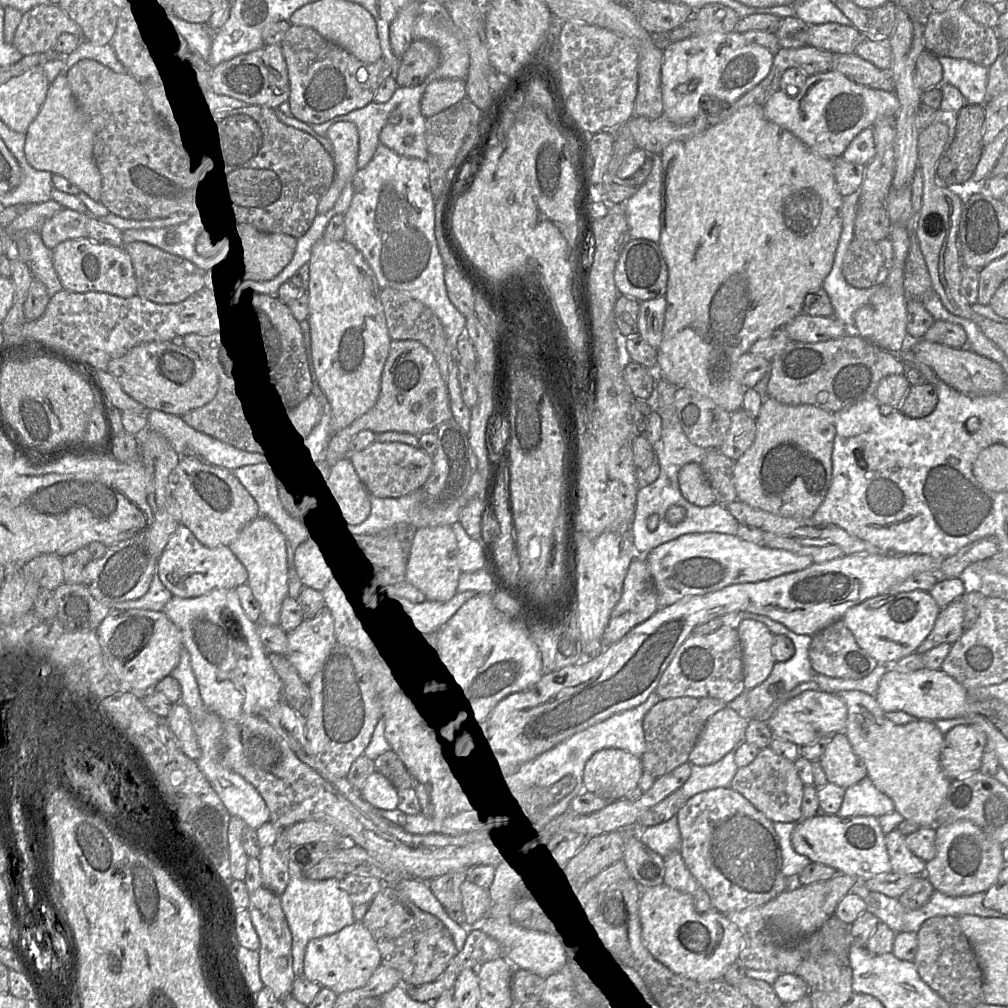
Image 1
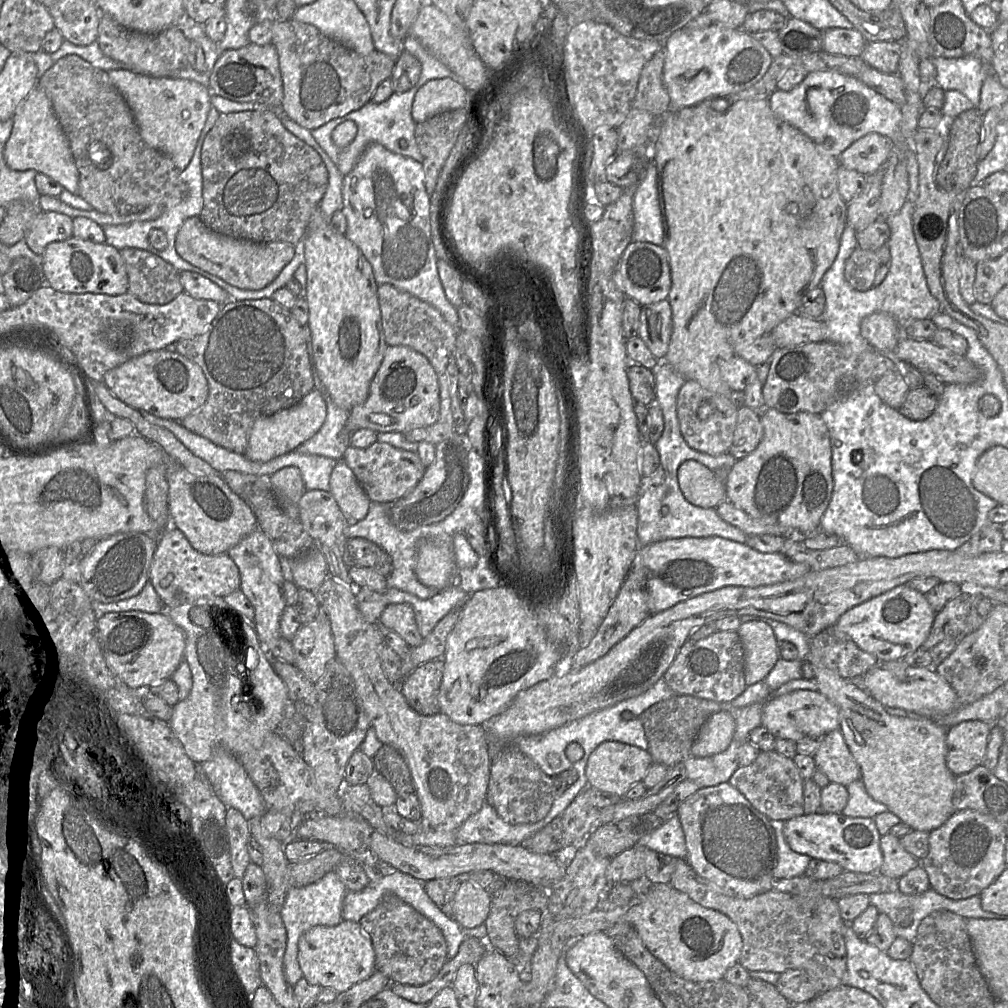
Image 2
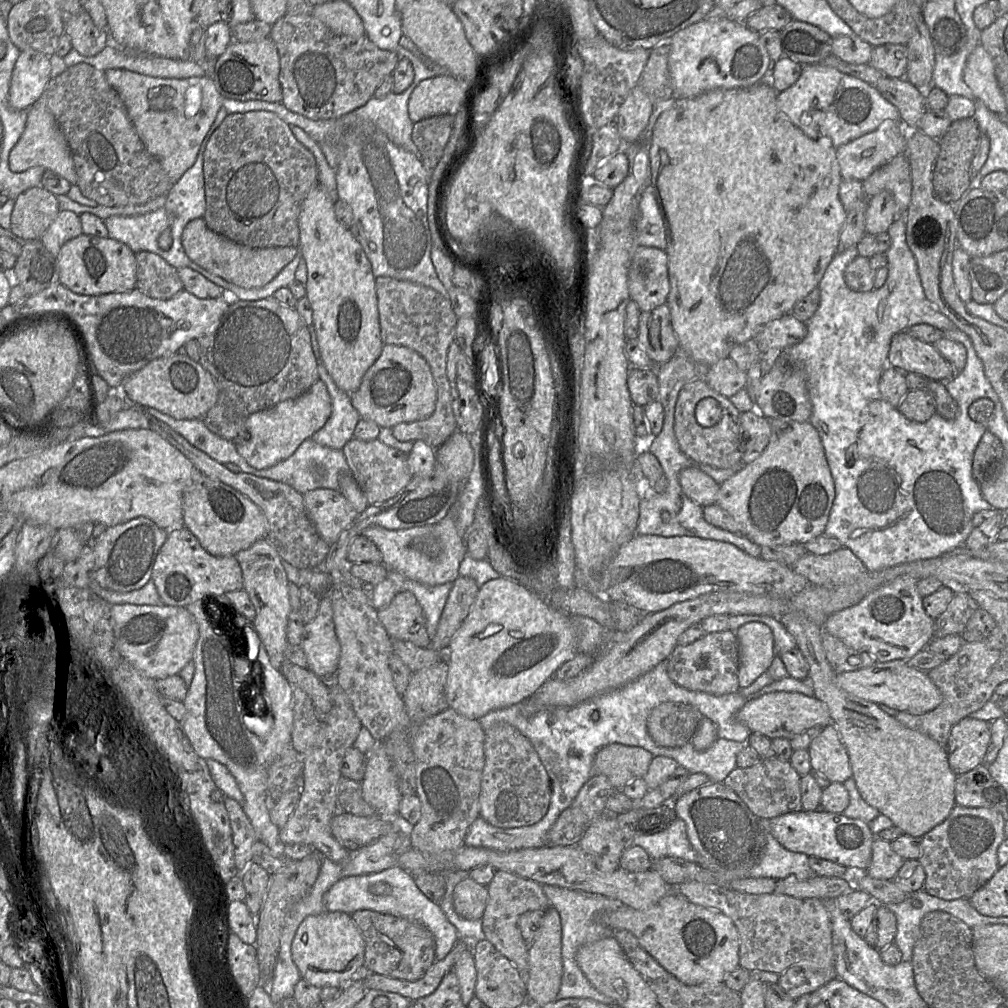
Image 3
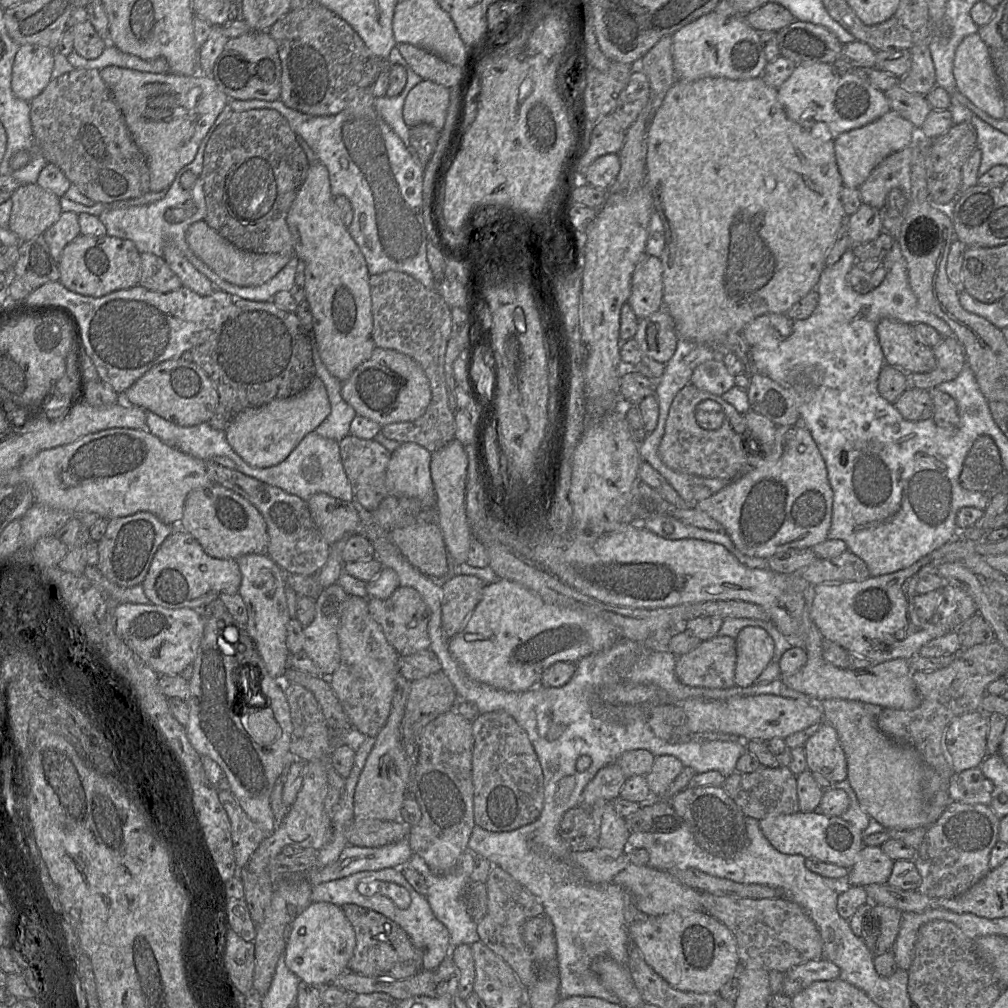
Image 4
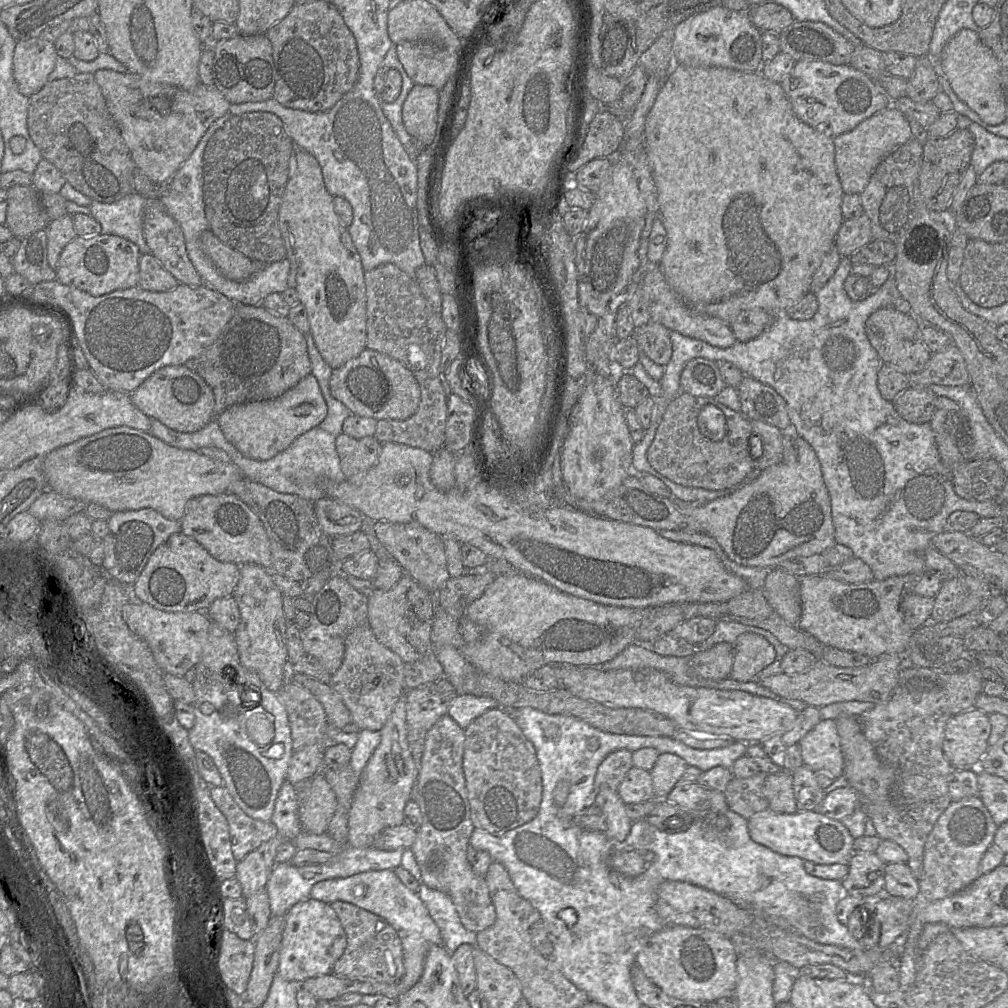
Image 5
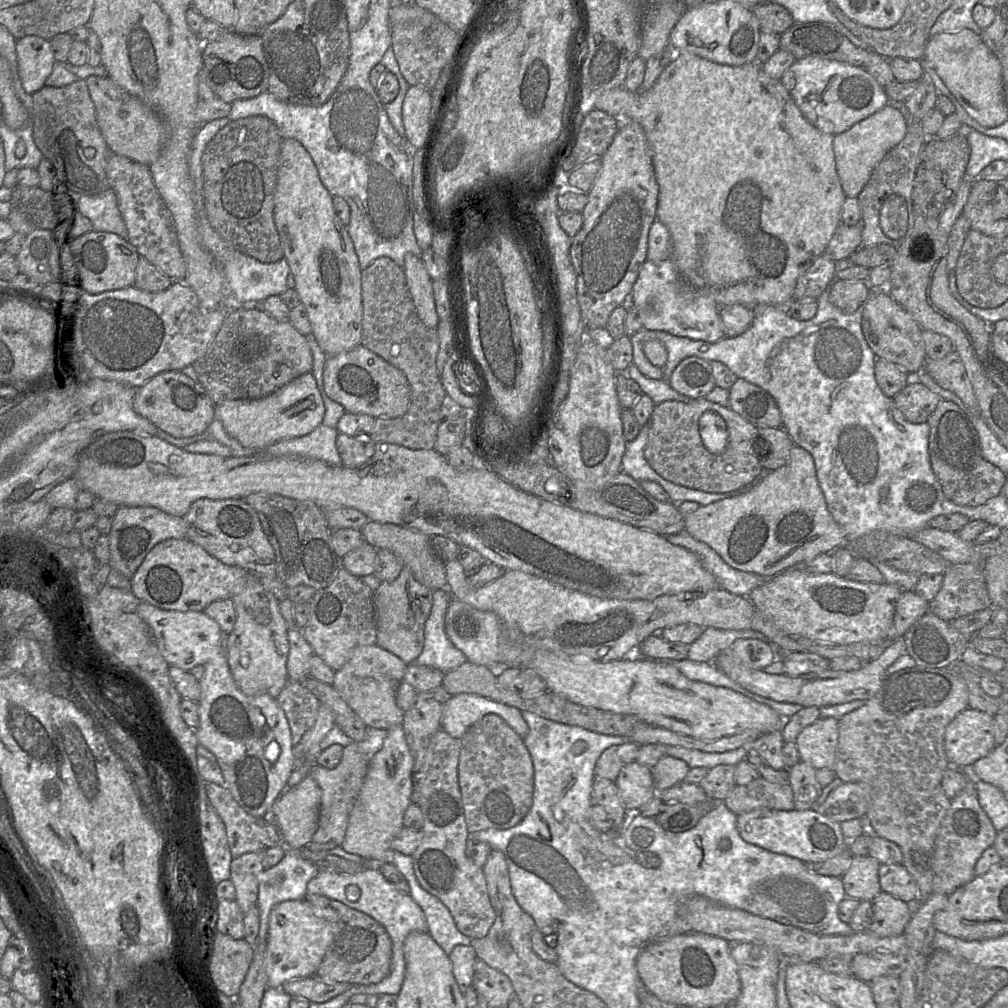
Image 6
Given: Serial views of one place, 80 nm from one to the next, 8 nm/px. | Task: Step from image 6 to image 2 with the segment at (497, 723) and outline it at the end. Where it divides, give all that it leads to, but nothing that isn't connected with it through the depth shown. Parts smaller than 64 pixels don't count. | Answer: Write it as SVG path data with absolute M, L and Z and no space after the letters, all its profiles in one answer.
M490 745L490 757L493 760L490 764L486 803L491 805L498 816L507 823L525 824L543 819L549 812L555 797L566 789L566 781L545 774L530 757L522 753L515 745Z

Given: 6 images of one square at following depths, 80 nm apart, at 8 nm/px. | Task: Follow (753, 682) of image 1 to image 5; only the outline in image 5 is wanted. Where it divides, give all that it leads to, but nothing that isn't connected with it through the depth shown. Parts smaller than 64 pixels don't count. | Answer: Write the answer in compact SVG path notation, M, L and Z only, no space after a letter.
M754 633L739 635L733 644L733 665L730 677L740 682L757 679L759 673L775 661L774 647Z

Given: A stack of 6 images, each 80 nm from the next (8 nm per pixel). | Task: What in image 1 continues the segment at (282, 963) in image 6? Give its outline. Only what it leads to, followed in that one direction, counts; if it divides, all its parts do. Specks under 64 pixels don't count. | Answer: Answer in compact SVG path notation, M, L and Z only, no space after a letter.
M355 921L334 934L310 940L305 949L303 973L310 981L339 995L366 985L380 965L381 954L375 940L362 922Z

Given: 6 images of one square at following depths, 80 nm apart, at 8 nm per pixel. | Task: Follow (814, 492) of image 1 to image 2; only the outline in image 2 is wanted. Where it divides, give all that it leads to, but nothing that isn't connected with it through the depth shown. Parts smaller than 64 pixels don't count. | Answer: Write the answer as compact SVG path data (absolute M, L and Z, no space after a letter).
M764 408L760 414L763 437L754 451L739 459L726 472L724 480L726 500L751 518L764 524L787 527L798 533L798 538L820 529L820 520L830 502L834 482L831 468L831 442L825 422L818 414L798 412L784 414Z

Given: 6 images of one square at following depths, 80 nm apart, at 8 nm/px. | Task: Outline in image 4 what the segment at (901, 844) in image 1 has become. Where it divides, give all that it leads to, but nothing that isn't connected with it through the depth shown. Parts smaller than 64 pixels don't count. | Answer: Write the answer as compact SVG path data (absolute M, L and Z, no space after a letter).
M863 846L844 880L846 886L865 887L886 883L894 861L880 846Z

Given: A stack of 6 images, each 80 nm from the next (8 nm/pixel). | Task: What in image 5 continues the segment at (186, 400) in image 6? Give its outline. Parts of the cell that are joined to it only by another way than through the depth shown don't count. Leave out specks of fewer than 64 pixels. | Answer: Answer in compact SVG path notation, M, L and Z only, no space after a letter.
M184 365L165 366L150 375L130 394L133 404L151 419L181 433L202 429L214 419L214 396L208 384Z

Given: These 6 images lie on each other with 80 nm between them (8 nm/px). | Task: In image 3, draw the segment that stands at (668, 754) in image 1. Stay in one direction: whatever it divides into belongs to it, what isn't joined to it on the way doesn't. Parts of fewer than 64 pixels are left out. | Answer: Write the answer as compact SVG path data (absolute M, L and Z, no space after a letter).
M663 702L647 717L647 730L659 746L680 747L691 739L703 719L701 712L690 704Z

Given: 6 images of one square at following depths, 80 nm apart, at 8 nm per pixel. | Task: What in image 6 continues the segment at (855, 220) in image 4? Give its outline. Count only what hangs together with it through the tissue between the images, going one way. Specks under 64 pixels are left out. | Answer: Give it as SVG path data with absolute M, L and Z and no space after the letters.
M861 219L856 225L840 223L823 253L827 253L840 266L852 264L848 259L861 247L861 232Z

